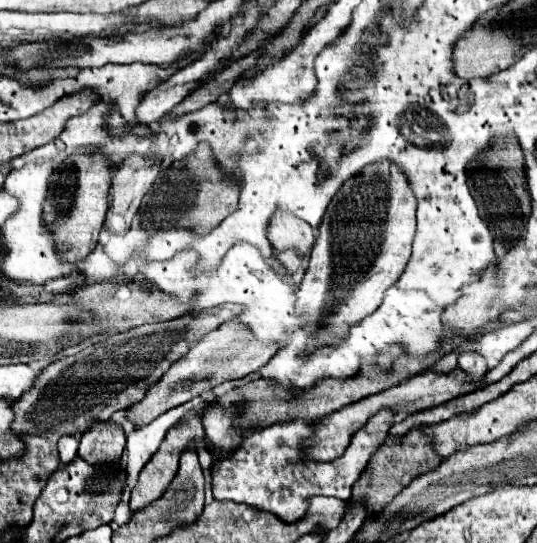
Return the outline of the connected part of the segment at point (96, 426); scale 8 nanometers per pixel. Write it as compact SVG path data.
M93 422L91 430L81 436L79 456L91 464L115 462L125 448L123 426L115 422Z

